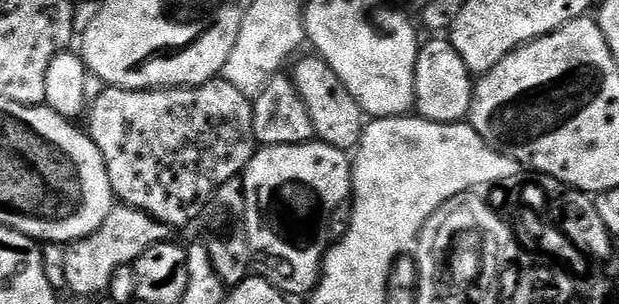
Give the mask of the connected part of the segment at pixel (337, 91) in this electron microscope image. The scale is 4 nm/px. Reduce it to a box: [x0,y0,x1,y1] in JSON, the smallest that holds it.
[292,56,368,151]

